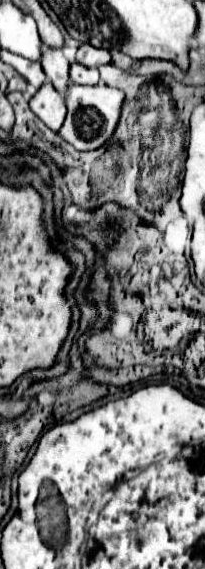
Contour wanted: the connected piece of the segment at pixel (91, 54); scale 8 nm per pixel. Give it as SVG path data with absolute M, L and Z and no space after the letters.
M81 44L77 48L77 62L83 66L99 66L111 62L111 52L103 48L95 48L91 44Z

